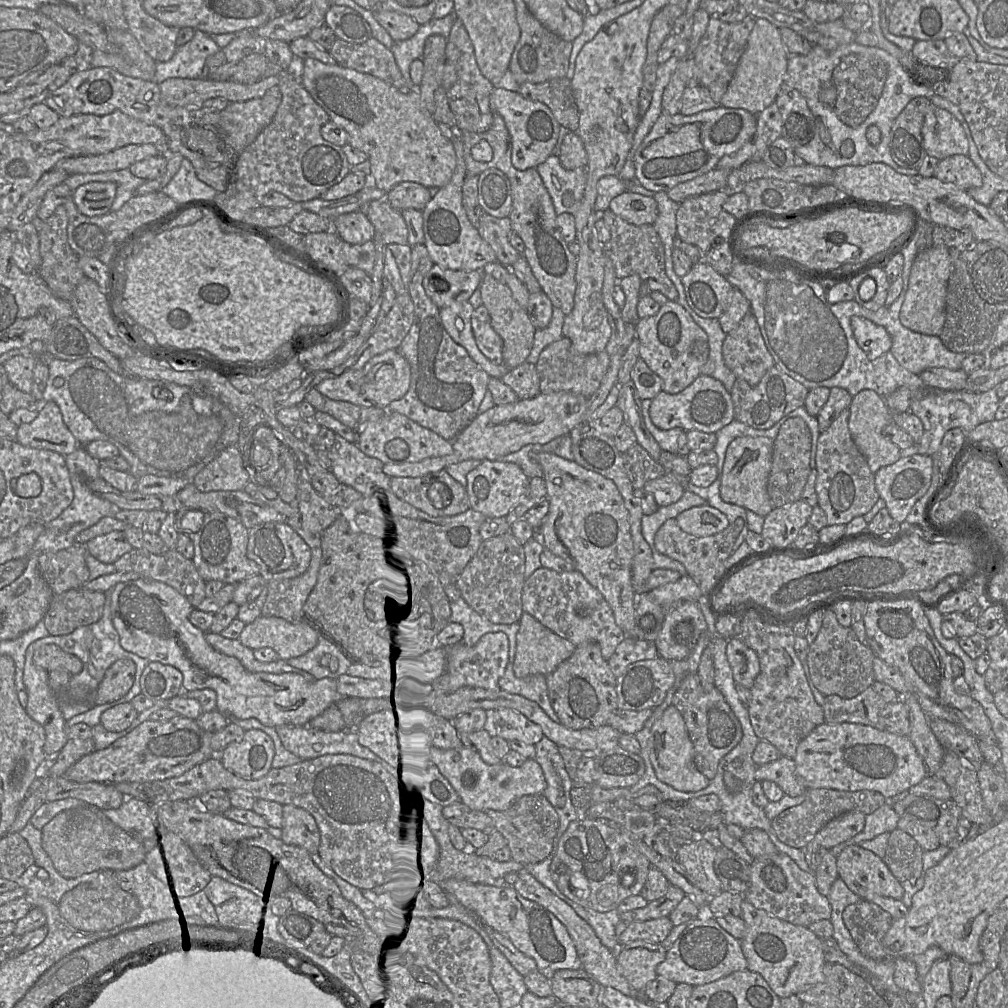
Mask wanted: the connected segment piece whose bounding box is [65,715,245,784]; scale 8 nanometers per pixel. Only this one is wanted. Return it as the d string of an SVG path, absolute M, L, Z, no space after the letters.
M181 715L168 721L148 719L102 750L94 750L74 763L65 777L74 782L157 781L178 777L212 756L219 755L245 733L234 722L215 733L203 730L194 719Z

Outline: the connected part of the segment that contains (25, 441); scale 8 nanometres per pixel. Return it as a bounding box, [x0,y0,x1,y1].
[16,401,78,456]

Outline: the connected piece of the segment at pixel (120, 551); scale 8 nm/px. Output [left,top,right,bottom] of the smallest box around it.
[85,531,132,564]

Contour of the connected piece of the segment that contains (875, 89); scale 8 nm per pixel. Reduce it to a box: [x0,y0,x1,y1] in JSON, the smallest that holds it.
[832,55,888,127]

